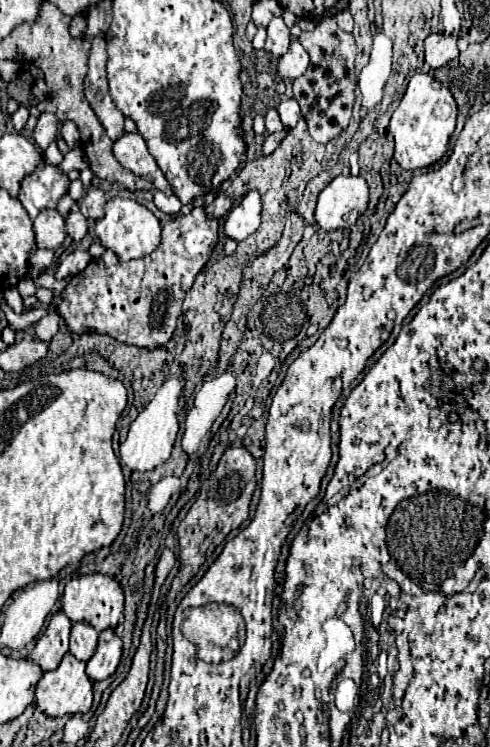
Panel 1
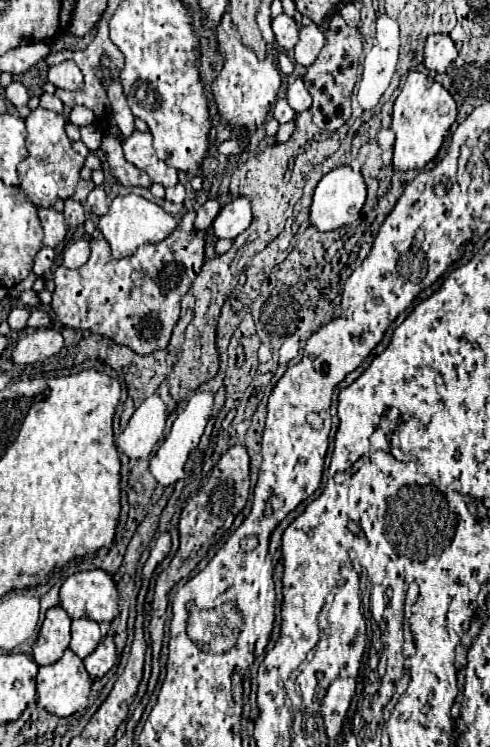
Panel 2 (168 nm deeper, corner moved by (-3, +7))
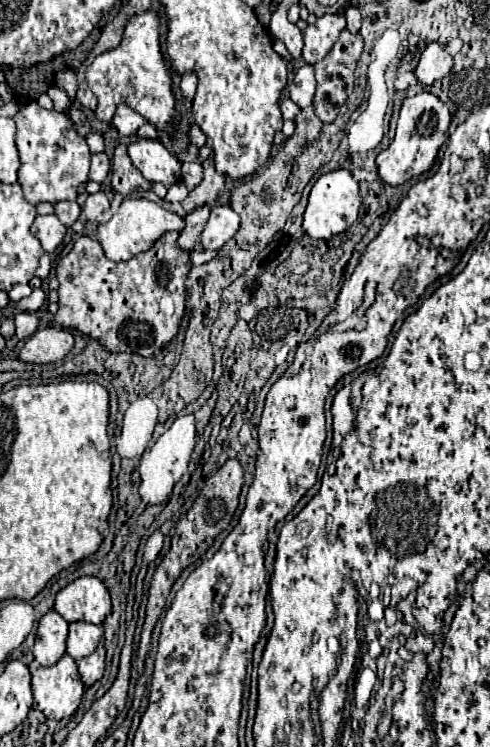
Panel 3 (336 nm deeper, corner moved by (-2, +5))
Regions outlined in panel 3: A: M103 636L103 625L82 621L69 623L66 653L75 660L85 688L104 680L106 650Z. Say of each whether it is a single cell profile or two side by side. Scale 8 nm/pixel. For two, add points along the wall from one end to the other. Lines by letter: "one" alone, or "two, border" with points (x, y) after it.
A: two, border (102, 641), (91, 653), (75, 660)

